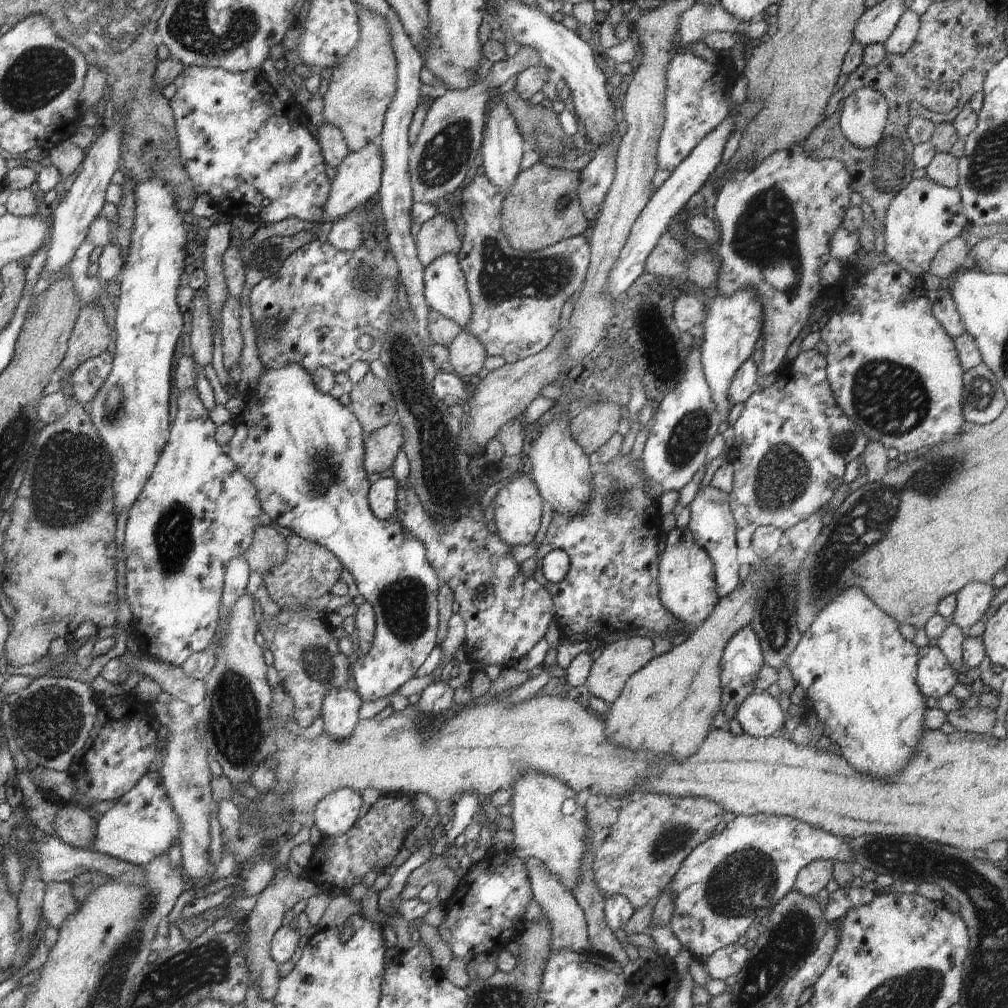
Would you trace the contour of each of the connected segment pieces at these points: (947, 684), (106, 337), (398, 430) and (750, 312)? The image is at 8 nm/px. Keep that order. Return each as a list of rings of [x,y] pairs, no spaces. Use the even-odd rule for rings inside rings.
[[[926,645],[917,649],[917,655],[916,678],[921,693],[936,700],[950,693],[957,683],[957,675],[938,646]]]
[[[84,305],[68,339],[66,356],[82,364],[105,353],[112,340],[114,330],[105,323],[103,312],[96,305]]]
[[[398,420],[364,435],[365,454],[363,465],[368,475],[388,470],[403,445],[403,426]]]
[[[750,289],[739,290],[730,298],[718,296],[712,299],[708,317],[703,322],[703,345],[701,348],[701,361],[705,379],[711,390],[712,400],[718,412],[729,414],[733,407],[729,399],[729,388],[732,379],[740,365],[752,357],[755,352],[754,344],[761,336],[764,326],[761,318],[761,304],[757,295]]]

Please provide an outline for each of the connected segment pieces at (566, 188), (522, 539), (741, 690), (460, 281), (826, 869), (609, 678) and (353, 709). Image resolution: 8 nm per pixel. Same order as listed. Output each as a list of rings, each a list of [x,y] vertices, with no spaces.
[[[538,161],[530,168],[521,169],[517,174],[510,190],[507,190],[500,209],[502,232],[506,235],[510,246],[524,252],[539,251],[561,240],[585,235],[591,228],[591,222],[584,216],[579,198],[578,187],[580,186],[579,172],[567,169],[557,169]]]
[[[524,470],[516,478],[510,478],[509,483],[497,492],[494,499],[494,521],[497,526],[497,535],[511,547],[532,543],[540,528],[542,511],[546,506],[535,482],[528,475],[528,471]]]
[[[750,625],[741,628],[734,636],[730,637],[730,640],[726,643],[720,663],[720,676],[723,686],[720,710],[724,712],[726,720],[730,721],[735,716],[740,703],[749,694],[753,693],[754,679],[764,664],[760,639],[756,636]]]
[[[457,253],[441,254],[428,263],[423,272],[423,281],[425,284],[423,295],[431,310],[446,315],[465,330],[465,324],[471,317],[472,309],[465,274]]]
[[[816,859],[797,874],[793,889],[804,896],[816,897],[832,879],[833,860]]]
[[[634,636],[614,641],[606,645],[599,659],[595,660],[584,685],[591,696],[597,696],[612,704],[620,696],[628,678],[646,666],[656,655],[650,637]]]
[[[353,686],[346,689],[332,689],[323,700],[321,717],[323,732],[333,741],[346,740],[356,728],[358,710],[363,700]]]

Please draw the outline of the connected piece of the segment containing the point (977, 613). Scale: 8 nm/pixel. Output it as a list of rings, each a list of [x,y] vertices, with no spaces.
[[[978,581],[969,582],[955,594],[957,603],[952,622],[966,633],[978,620],[985,621],[985,612],[994,594],[995,590],[991,585]]]

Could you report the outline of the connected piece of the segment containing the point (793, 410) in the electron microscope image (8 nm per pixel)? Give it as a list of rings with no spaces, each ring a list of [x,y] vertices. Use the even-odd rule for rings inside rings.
[[[807,349],[800,350],[799,354],[793,360],[788,363],[783,363],[782,367],[778,369],[779,377],[776,381],[763,388],[758,392],[753,392],[748,400],[744,402],[744,408],[741,411],[739,418],[733,424],[734,428],[734,443],[729,448],[727,455],[727,461],[732,460],[731,465],[733,466],[733,488],[729,494],[728,504],[733,512],[733,517],[735,520],[735,537],[737,540],[737,545],[740,548],[750,548],[751,538],[753,537],[754,531],[758,527],[763,527],[766,525],[775,526],[780,530],[787,531],[793,526],[796,526],[799,522],[806,520],[811,514],[818,513],[818,510],[825,508],[827,504],[832,500],[834,493],[840,486],[844,484],[844,470],[846,470],[846,465],[851,460],[856,459],[865,451],[867,444],[870,442],[867,434],[862,432],[862,429],[854,422],[851,418],[848,418],[844,411],[840,408],[840,405],[836,402],[834,398],[831,386],[829,385],[827,379],[827,358],[822,355],[818,349]]]

